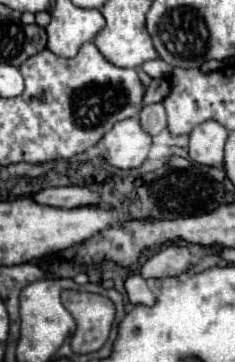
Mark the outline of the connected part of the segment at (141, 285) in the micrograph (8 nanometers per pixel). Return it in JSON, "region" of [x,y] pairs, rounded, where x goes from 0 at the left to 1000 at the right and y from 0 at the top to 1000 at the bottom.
{"region":[[[562,760],[553,771],[536,771],[528,793],[536,793],[553,837],[570,837],[570,843],[655,843],[664,815],[647,809],[647,798],[621,787],[621,776],[596,760]]]}

